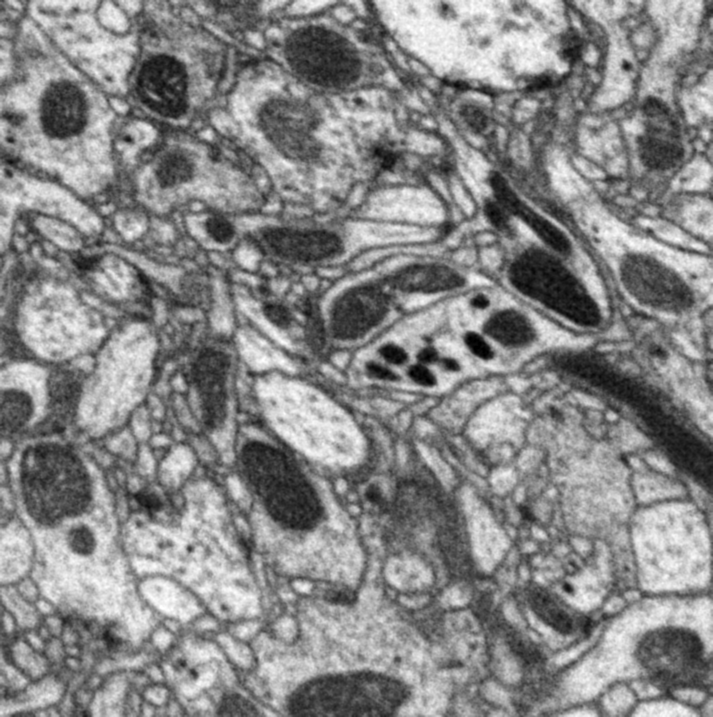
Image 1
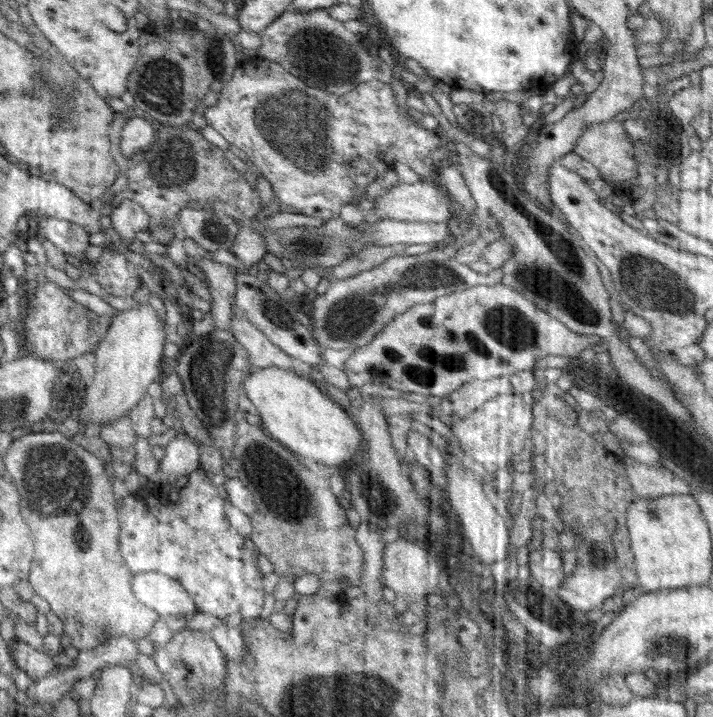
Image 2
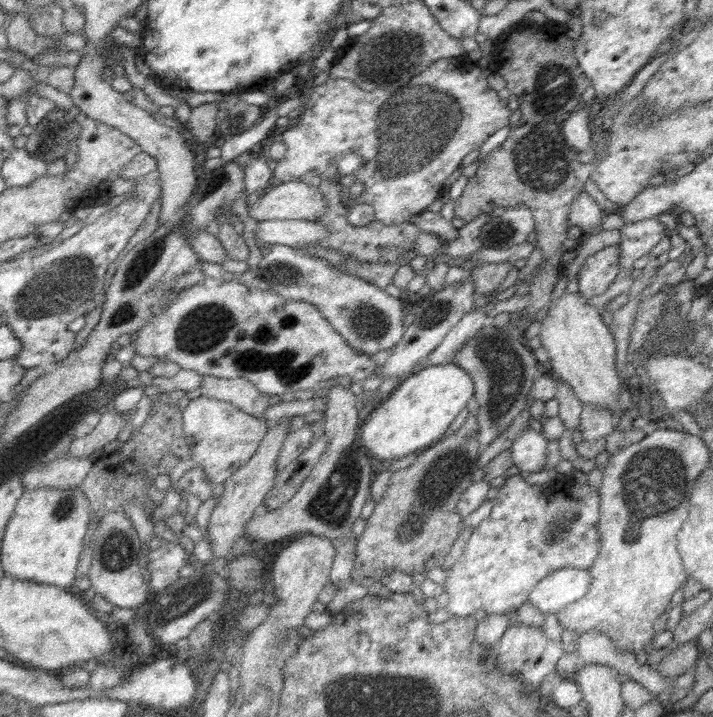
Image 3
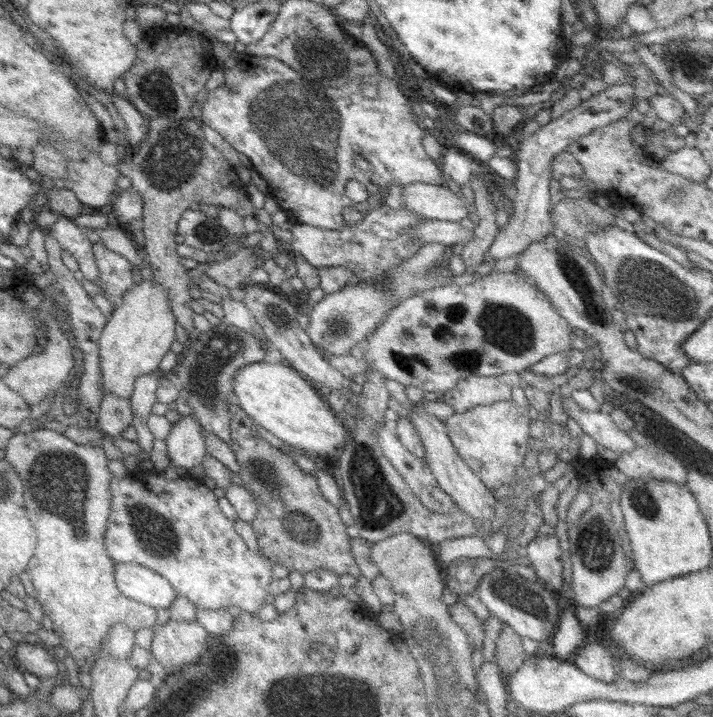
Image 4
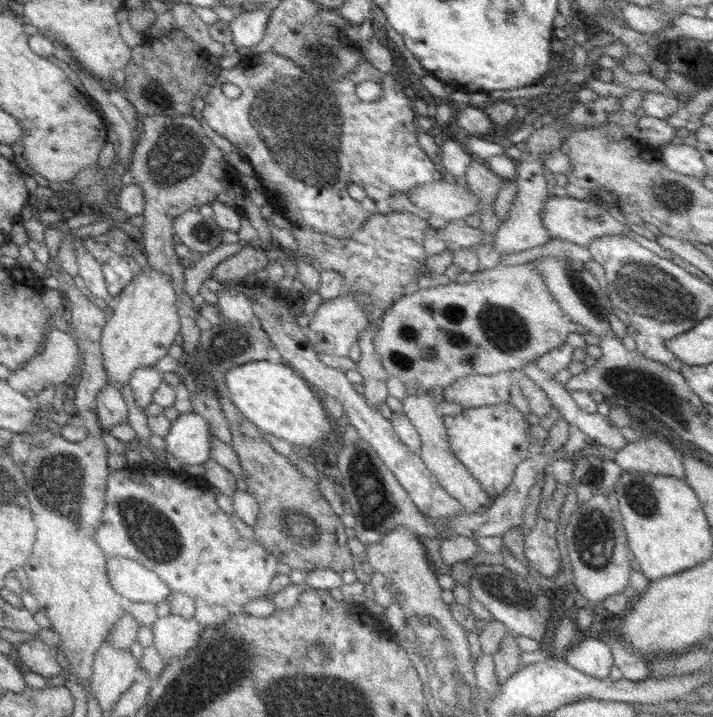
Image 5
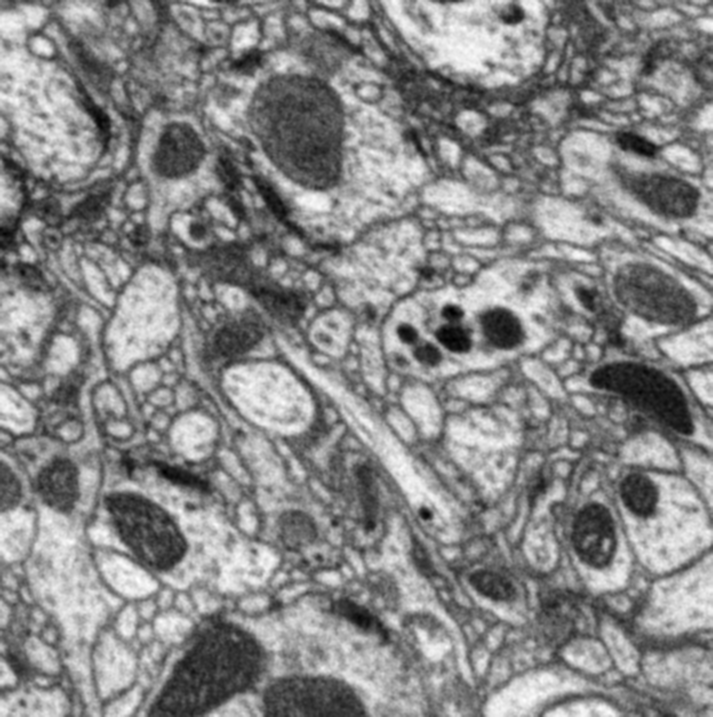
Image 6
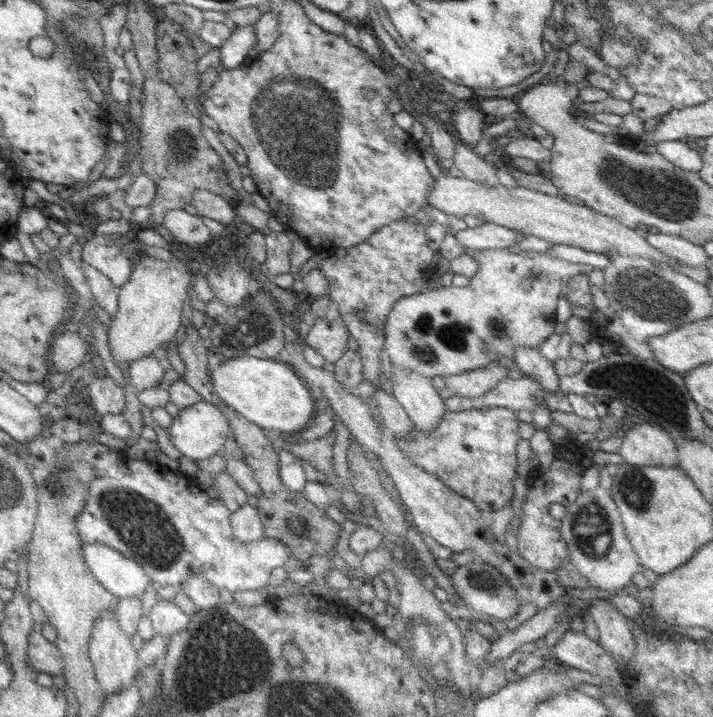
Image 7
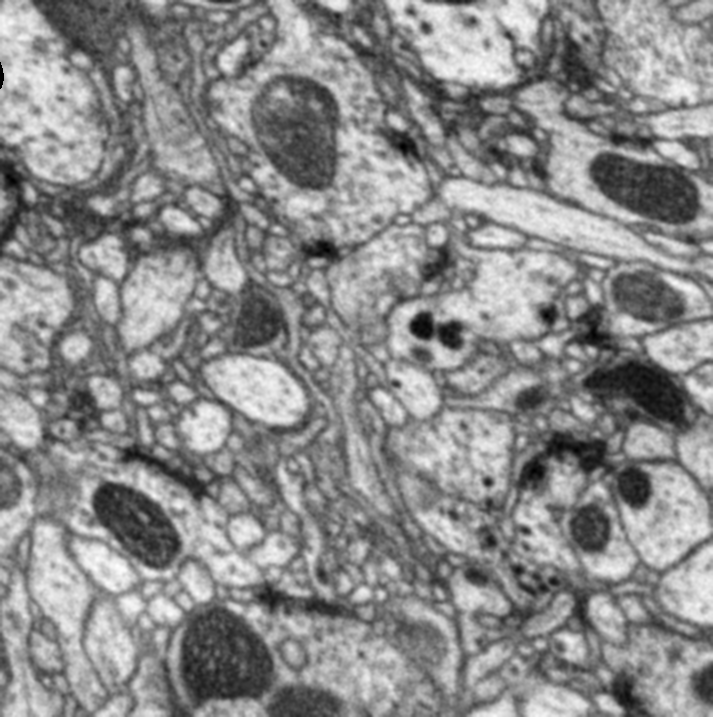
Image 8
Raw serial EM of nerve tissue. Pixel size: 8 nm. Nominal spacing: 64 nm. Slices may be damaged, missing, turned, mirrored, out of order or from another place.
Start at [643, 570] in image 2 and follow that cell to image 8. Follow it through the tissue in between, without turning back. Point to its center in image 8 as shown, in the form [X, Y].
[664, 513]

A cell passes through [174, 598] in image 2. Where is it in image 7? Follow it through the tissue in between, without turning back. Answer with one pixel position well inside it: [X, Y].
[123, 578]

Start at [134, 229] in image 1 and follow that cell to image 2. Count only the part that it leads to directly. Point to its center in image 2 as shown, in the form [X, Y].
[128, 218]

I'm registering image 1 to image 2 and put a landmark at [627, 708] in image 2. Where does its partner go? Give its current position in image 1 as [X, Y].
[627, 708]

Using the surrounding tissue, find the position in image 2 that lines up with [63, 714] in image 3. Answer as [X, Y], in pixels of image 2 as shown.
[649, 714]

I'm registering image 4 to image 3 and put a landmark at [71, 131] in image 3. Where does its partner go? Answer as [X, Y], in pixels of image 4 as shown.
[641, 131]

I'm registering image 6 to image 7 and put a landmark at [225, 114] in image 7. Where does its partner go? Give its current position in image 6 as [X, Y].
[225, 114]

